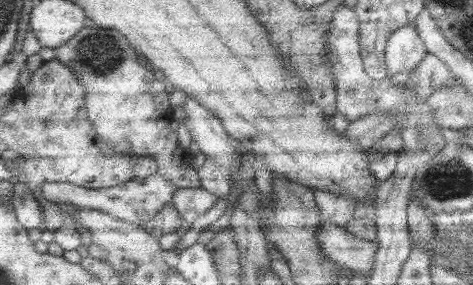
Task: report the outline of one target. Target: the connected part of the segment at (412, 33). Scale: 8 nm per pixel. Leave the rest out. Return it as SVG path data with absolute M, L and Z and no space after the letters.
M415 24L399 28L387 46L387 68L389 76L407 78L425 58L429 50Z

